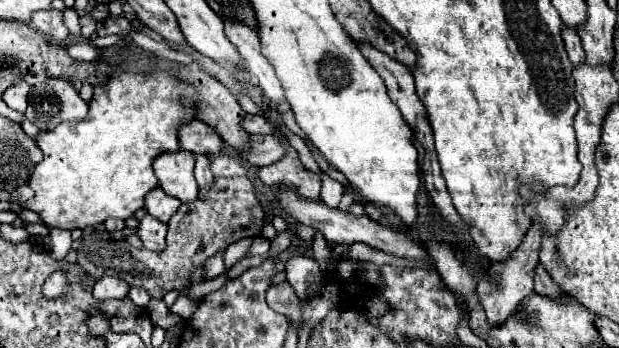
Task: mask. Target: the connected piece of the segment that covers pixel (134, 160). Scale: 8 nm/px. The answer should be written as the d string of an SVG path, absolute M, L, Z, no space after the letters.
M132 50L126 54L126 62L134 62L132 72L122 72L110 76L108 82L94 86L94 96L90 100L90 112L80 122L60 124L52 132L40 132L38 146L44 152L44 160L38 162L30 176L30 186L34 188L36 196L32 202L26 202L24 208L34 210L40 214L46 226L56 228L88 228L98 226L106 218L130 218L136 210L144 206L144 196L158 186L156 174L152 170L152 162L156 156L164 152L178 152L182 150L178 132L184 124L196 118L196 106L186 106L180 102L180 96L194 98L194 86L176 78L176 74L162 70L162 72L138 72L146 64L156 64L158 58L146 50Z

